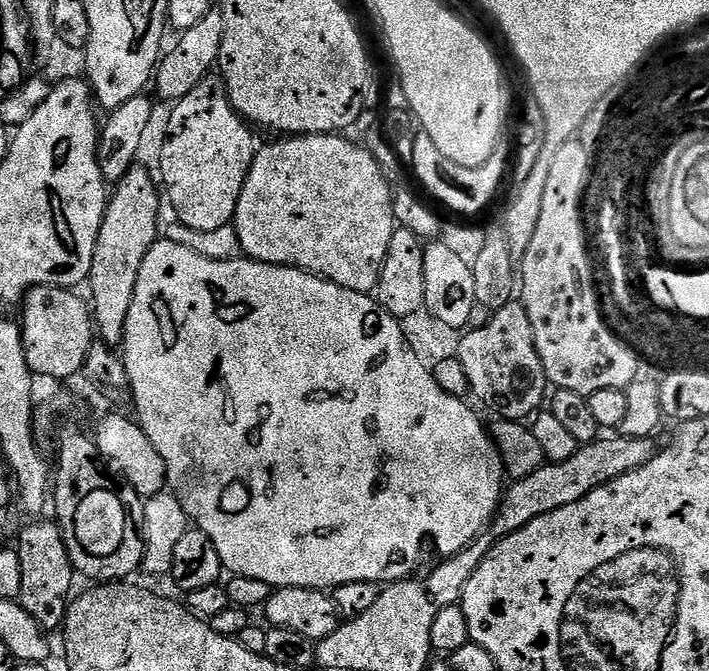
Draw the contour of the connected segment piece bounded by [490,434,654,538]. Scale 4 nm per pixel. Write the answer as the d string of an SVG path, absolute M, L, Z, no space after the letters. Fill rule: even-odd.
M619 434L613 436L613 440L600 438L591 444L577 447L576 453L566 458L566 462L561 464L546 462L538 470L534 470L534 474L530 474L528 478L509 483L500 502L500 508L490 525L490 532L493 532L496 538L514 534L530 522L534 522L534 518L550 514L562 506L570 506L586 498L586 494L590 494L596 488L611 484L613 480L625 476L627 472L642 467L654 455L651 439L630 440Z

